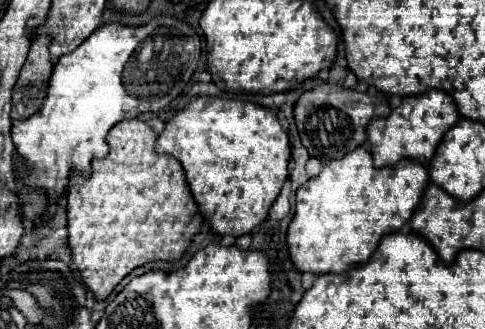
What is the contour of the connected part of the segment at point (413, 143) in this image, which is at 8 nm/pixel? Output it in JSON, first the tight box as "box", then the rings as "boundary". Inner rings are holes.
{"box":[367,88,459,166],"boundary":[[[435,88],[423,94],[405,96],[401,106],[397,106],[387,118],[375,118],[367,128],[375,166],[395,164],[395,160],[399,162],[399,158],[411,158],[421,164],[429,164],[439,140],[451,126],[455,126],[457,120],[459,112],[455,108],[455,100],[443,90]]]}

